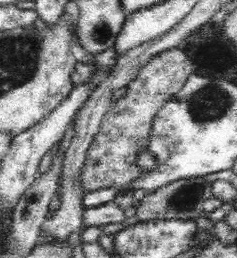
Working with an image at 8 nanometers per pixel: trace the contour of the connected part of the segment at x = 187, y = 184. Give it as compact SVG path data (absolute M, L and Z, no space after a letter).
M202 177L173 180L172 183L168 183L166 186L158 187L157 190L146 193L141 201L136 203L137 212L133 217L125 218L118 224L102 225L104 227L102 234L114 234L119 230L124 230L124 228L132 226L132 224L155 218L192 220L196 213L202 213L202 205L210 197L212 197L211 183L205 181Z

